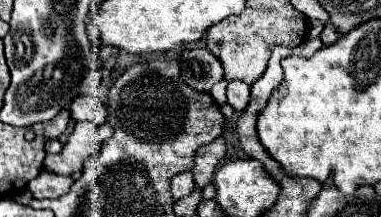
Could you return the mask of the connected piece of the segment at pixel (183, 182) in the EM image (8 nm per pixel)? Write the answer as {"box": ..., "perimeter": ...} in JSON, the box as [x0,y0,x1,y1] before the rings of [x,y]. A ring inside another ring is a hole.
{"box":[170,171,194,199],"perimeter":[[[190,171],[174,175],[172,181],[170,181],[170,191],[172,191],[172,197],[174,199],[182,199],[182,197],[190,195],[192,189],[194,189],[194,179],[192,179],[192,173]]]}

